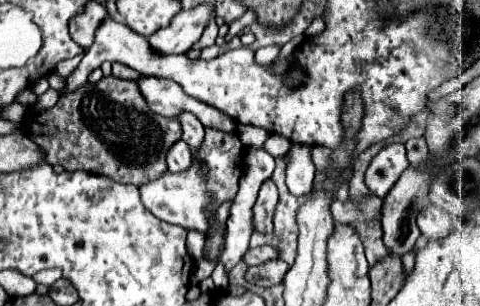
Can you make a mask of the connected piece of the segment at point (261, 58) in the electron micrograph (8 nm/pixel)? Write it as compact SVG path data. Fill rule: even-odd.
M273 45L273 47L261 47L255 51L255 63L257 65L269 65L279 53L279 45Z

